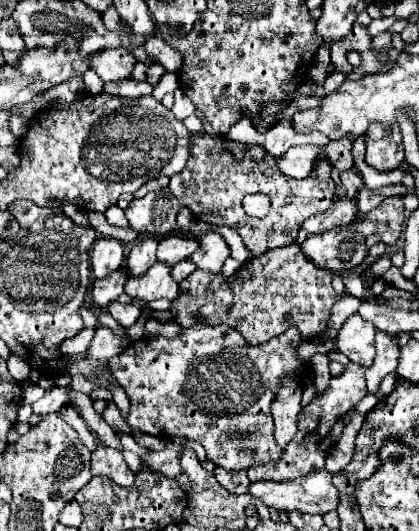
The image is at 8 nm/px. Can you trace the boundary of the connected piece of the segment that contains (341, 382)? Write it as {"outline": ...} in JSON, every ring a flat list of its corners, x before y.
{"outline":[[350,363,346,371,338,377,332,377,330,389,324,391,322,397,316,397,304,411,298,415,298,433,284,449,284,457,276,465,258,465,248,469,248,479,254,481,282,481,282,479,296,479,314,471,324,469,324,459,330,453,330,447,338,441,344,429,344,415,352,409,360,399,366,397,366,377,360,365]]}

